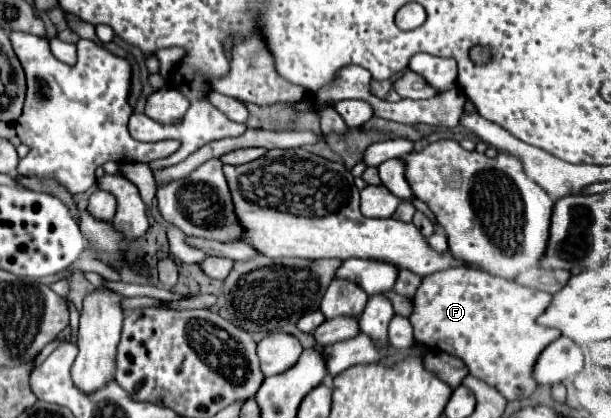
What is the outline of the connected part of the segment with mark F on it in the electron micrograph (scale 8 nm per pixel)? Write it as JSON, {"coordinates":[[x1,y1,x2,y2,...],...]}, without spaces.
{"coordinates":[[454,266,450,270,428,274,422,280,414,296,414,312,410,316,410,324,414,328,414,338,418,342,462,358,472,376,500,390,506,400,520,400,528,398,538,386,532,376,538,356,550,342,554,342,562,334,556,328,546,328,536,324,536,318,546,310,550,302,552,294,548,292,520,286,516,282,506,282,504,278,496,278,468,266]]}

